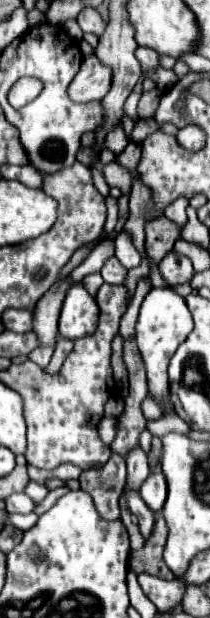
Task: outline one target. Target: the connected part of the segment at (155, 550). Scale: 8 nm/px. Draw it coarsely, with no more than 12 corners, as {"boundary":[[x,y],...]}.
{"boundary":[[155,514],[155,526],[139,554],[131,552],[133,570],[173,580],[163,562],[167,524]]}

